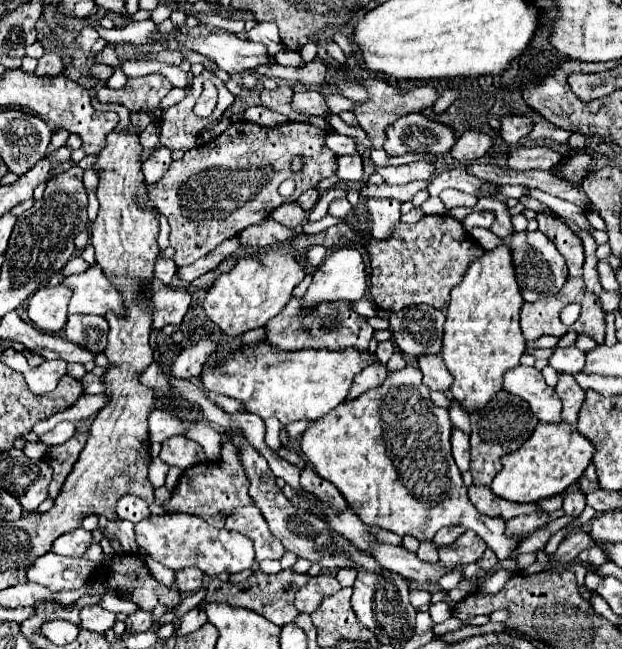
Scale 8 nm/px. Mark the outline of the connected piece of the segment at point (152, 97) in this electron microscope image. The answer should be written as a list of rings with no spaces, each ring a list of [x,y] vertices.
[[[148,75],[148,77],[128,79],[126,87],[118,89],[118,91],[104,89],[104,93],[100,93],[100,99],[110,101],[110,103],[120,103],[128,111],[154,111],[156,105],[160,103],[160,99],[170,89],[172,89],[172,85],[164,75],[158,75],[158,79],[154,75]]]

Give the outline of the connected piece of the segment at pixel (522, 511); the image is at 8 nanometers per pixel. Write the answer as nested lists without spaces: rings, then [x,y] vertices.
[[[472,485],[468,489],[468,497],[474,503],[474,507],[480,513],[488,515],[488,517],[512,519],[512,517],[518,517],[518,515],[530,515],[530,513],[540,511],[538,503],[518,505],[514,501],[507,501],[496,497],[488,487],[476,487],[476,485]]]

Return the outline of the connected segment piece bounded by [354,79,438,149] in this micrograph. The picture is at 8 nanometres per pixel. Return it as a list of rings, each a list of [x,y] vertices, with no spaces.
[[[364,79],[364,89],[368,91],[368,101],[366,103],[358,103],[354,107],[354,115],[360,123],[360,127],[364,129],[364,133],[368,135],[368,139],[372,141],[372,145],[376,149],[382,149],[382,145],[386,143],[386,129],[388,125],[392,125],[398,117],[412,113],[412,111],[422,111],[426,107],[434,107],[434,103],[438,101],[438,89],[432,85],[424,85],[424,87],[414,87],[410,91],[396,91],[392,85],[388,85],[382,79]]]

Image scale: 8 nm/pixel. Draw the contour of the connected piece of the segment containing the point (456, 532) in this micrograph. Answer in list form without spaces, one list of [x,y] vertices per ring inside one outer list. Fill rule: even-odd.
[[[454,525],[454,527],[444,527],[444,529],[440,529],[440,531],[436,533],[434,543],[436,543],[438,547],[450,545],[450,543],[454,543],[464,531],[466,531],[466,529],[464,529],[464,527],[458,527],[458,525]]]

